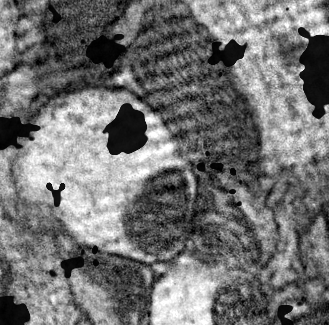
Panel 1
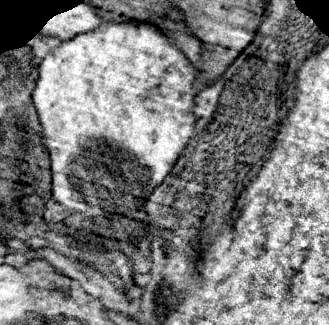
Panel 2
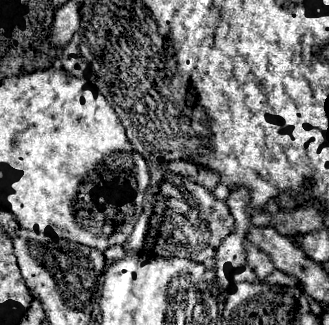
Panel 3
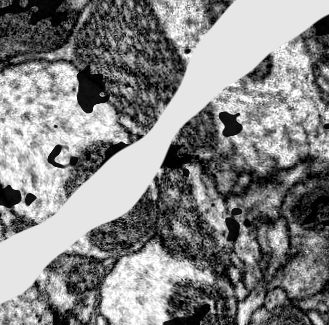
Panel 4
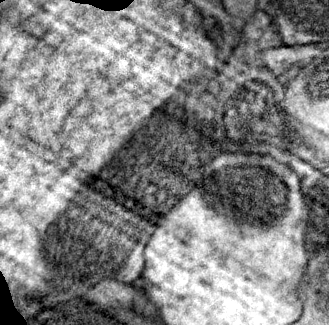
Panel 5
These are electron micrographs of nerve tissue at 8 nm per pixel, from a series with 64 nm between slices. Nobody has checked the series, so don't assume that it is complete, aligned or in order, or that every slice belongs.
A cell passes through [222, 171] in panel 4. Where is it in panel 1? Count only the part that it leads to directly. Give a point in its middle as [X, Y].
[259, 184]

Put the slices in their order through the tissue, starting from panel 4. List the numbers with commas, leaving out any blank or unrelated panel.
4, 1, 3, 5, 2

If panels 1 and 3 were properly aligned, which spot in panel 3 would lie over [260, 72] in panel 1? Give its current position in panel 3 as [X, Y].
[210, 55]

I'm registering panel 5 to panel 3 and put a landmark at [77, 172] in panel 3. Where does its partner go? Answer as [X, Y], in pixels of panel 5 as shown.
[233, 226]

